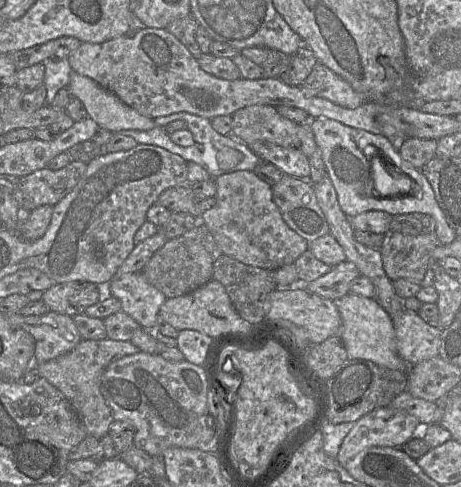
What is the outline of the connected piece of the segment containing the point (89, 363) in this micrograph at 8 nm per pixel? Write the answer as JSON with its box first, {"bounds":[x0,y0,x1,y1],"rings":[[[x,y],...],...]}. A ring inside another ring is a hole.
{"bounds":[38,340,141,438],"rings":[[[81,340],[71,351],[38,364],[39,376],[60,390],[70,402],[87,434],[96,438],[107,435],[114,422],[112,410],[100,389],[104,370],[115,360],[141,351],[130,341]]]}

